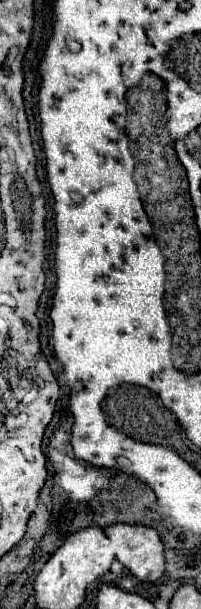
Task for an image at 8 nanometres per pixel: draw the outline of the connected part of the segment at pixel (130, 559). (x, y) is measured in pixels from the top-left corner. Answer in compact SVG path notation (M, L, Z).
M116 523L116 525L108 525L104 531L106 531L108 539L114 545L116 559L126 569L130 569L130 573L136 579L140 579L140 581L156 581L156 579L162 577L162 573L164 573L164 547L162 547L162 541L160 541L158 533L152 527Z

